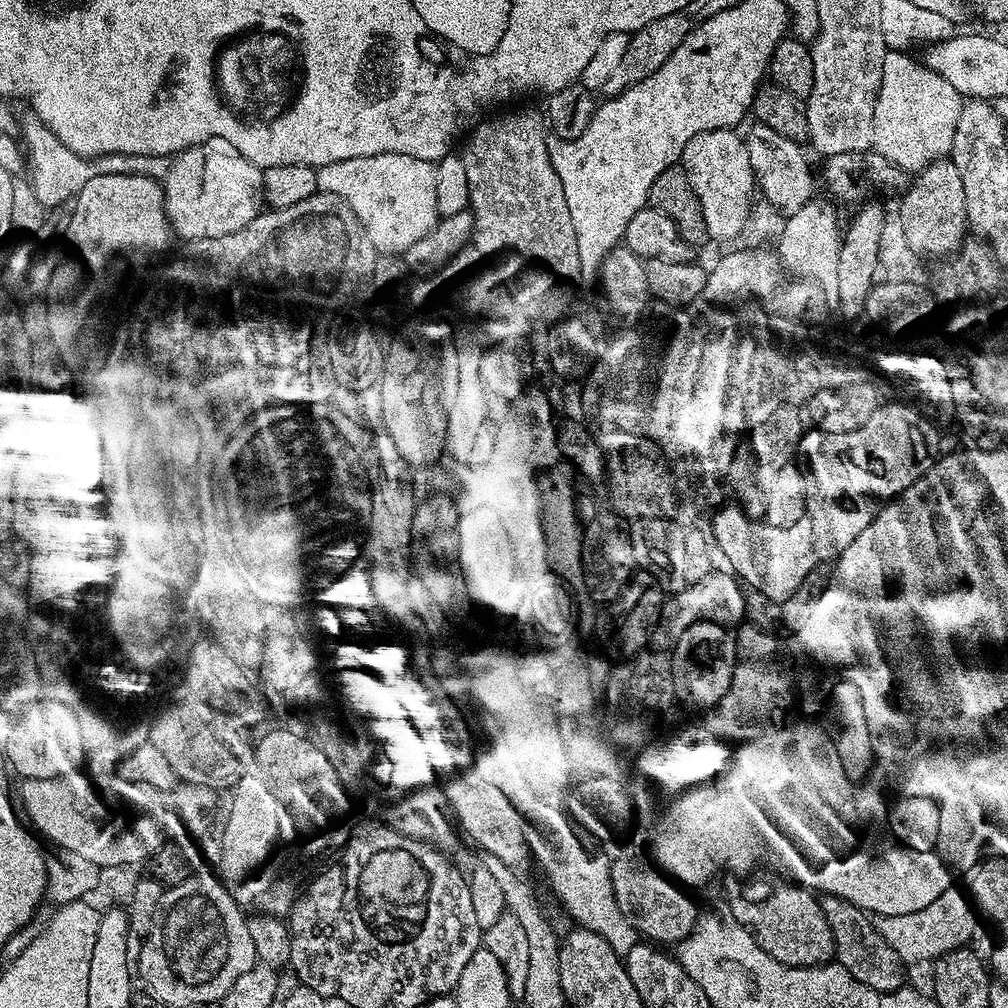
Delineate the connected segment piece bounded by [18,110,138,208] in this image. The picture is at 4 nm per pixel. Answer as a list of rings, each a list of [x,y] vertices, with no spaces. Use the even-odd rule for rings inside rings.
[[[25,111],[25,116],[21,115],[18,120],[18,132],[22,137],[25,136],[28,142],[28,154],[30,156],[30,168],[32,170],[32,192],[36,195],[36,200],[40,204],[45,204],[48,208],[56,208],[59,204],[67,205],[79,192],[82,186],[86,186],[86,182],[90,182],[90,178],[98,178],[106,174],[130,174],[131,176],[137,175],[138,157],[134,154],[106,154],[105,156],[86,157],[79,156],[65,146],[64,143],[57,138],[54,130],[50,130],[38,118],[38,114],[34,111]]]

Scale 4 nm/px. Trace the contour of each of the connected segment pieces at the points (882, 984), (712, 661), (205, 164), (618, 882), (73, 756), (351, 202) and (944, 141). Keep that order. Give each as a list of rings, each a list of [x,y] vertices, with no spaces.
[[[824,896],[820,900],[820,905],[834,934],[835,963],[841,964],[858,982],[870,986],[870,990],[896,992],[905,987],[906,965],[904,961],[898,958],[898,954],[894,954],[894,950],[890,950],[886,938],[882,938],[882,934],[878,934],[871,923],[863,924],[860,921],[866,916],[862,909],[837,896]]]
[[[698,622],[694,626],[690,626],[677,638],[672,650],[672,685],[676,691],[675,699],[679,703],[681,700],[688,708],[700,708],[699,710],[715,708],[716,703],[726,694],[726,690],[730,690],[737,659],[736,637],[725,625]]]
[[[226,138],[204,140],[179,153],[169,164],[172,165],[168,177],[162,180],[164,209],[173,233],[181,236],[181,241],[234,234],[234,230],[242,230],[263,209],[263,169],[238,154]]]
[[[617,859],[612,865],[614,898],[618,902],[618,910],[622,910],[632,928],[645,941],[660,946],[675,946],[687,939],[688,933],[697,927],[702,912],[696,909],[695,902],[687,896],[689,893],[679,883],[659,871],[651,871],[632,860]]]
[[[42,698],[16,722],[8,732],[8,760],[12,763],[11,771],[16,771],[17,777],[49,780],[81,771],[84,764],[82,733],[70,706]]]
[[[383,152],[327,164],[316,169],[316,177],[319,191],[342,198],[358,214],[377,253],[403,254],[411,243],[430,234],[438,222],[438,202],[434,199],[436,166],[431,160]]]
[[[889,50],[882,62],[882,82],[874,106],[872,148],[894,166],[915,174],[933,160],[943,160],[951,153],[962,97],[946,78],[908,54],[904,50]]]

